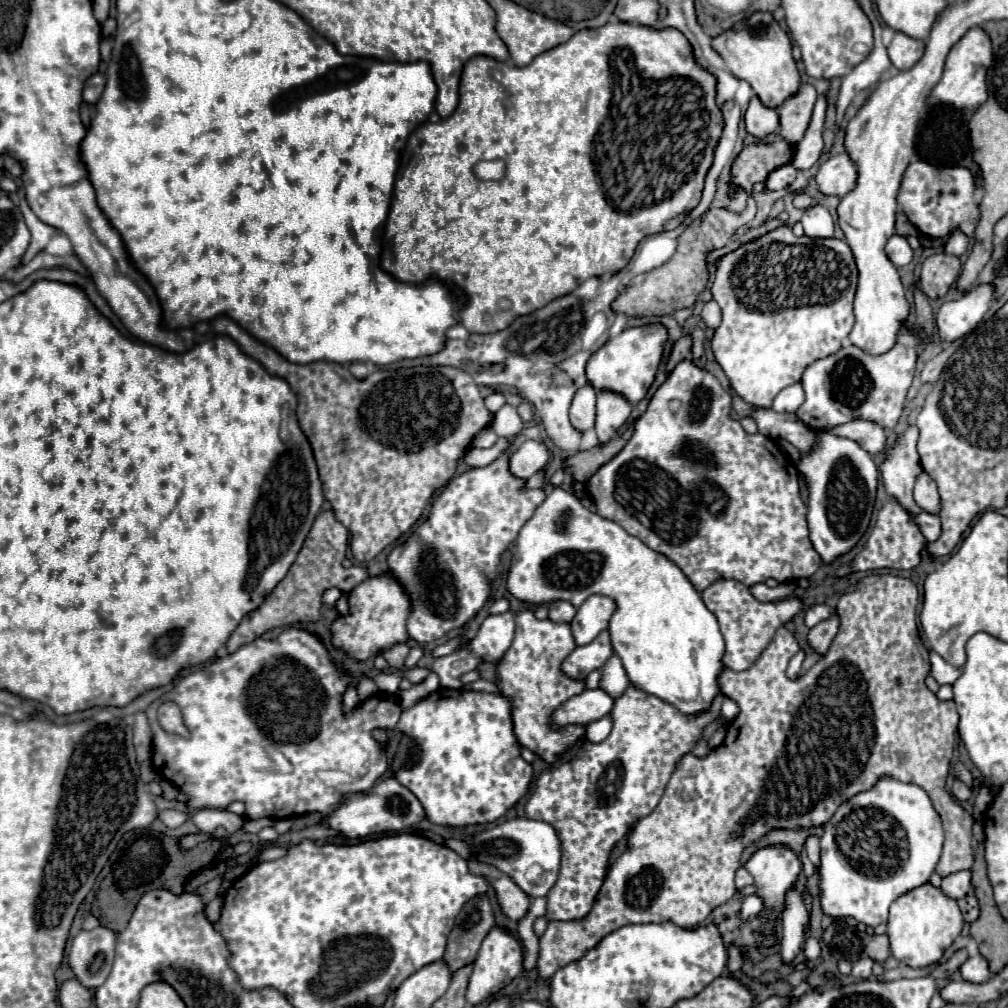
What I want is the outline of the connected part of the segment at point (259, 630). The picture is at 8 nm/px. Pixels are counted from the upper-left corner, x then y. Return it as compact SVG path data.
M322 511L310 533L308 539L304 541L296 563L290 567L288 575L274 587L274 591L264 599L264 603L246 615L242 623L236 627L236 631L230 635L226 643L226 651L234 653L238 647L252 643L254 639L262 637L266 631L282 625L296 625L296 623L310 623L320 619L320 603L322 603L322 593L330 587L338 587L342 591L352 591L358 583L362 583L368 577L366 567L342 567L342 559L346 555L348 547L348 531L346 527L334 519L332 511Z

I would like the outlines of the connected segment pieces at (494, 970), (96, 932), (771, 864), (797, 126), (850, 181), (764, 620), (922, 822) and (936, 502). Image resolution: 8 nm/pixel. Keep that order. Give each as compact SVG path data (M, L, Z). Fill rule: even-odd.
M492 927L490 933L486 935L486 939L482 941L482 947L478 951L478 957L474 961L474 971L470 975L468 981L468 991L466 991L466 999L472 1005L482 1003L484 999L492 997L494 993L498 993L502 987L506 987L516 975L520 975L522 971L522 961L524 961L524 951L522 951L522 943L510 935L504 927Z
M106 927L80 931L78 937L74 937L68 963L84 987L96 989L110 975L114 961L114 941L116 935Z
M770 845L770 847L758 849L756 853L752 853L752 857L746 861L746 869L754 875L756 893L764 899L764 905L766 905L766 909L760 913L762 917L766 917L766 927L762 931L762 943L774 945L776 937L774 937L774 929L772 929L772 919L776 915L780 915L782 905L784 905L784 893L790 887L794 887L794 883L798 881L798 875L802 871L802 863L800 863L798 855L788 845Z
M802 85L798 95L788 99L784 107L778 109L780 115L780 137L790 145L796 147L804 137L804 131L810 123L810 113L816 101L816 89L812 85Z
M844 153L830 157L820 165L816 185L822 195L844 197L856 185L856 165Z
M720 579L720 581L712 583L708 589L704 589L702 601L716 615L716 619L720 623L720 631L726 641L726 651L724 651L722 663L728 665L732 671L750 669L758 661L762 651L774 639L776 629L786 625L792 619L792 615L802 609L798 599L760 603L752 597L750 589L744 587L740 581L726 581L726 579Z
M884 775L870 787L848 801L844 801L832 819L824 825L820 839L820 867L818 867L818 889L820 889L820 907L828 917L854 917L856 921L876 927L888 921L888 907L906 891L924 885L940 859L944 843L942 819L932 807L928 793L914 785L902 783L890 775Z
M924 471L916 477L914 499L928 513L938 513L938 509L940 509L940 497L938 497L938 491L936 491L936 483Z

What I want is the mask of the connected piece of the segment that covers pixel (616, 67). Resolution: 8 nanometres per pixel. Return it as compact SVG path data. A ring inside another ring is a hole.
M622 21L608 23L598 29L584 29L584 31L578 31L570 41L538 55L526 67L514 67L510 61L500 63L492 57L482 57L482 55L472 57L462 71L460 101L454 113L438 123L422 123L408 139L406 147L410 149L410 159L400 169L396 179L390 215L386 223L386 239L390 243L380 257L380 267L402 283L418 285L428 279L438 279L450 287L456 287L456 289L462 287L464 295L458 309L458 319L470 333L502 331L514 319L528 315L536 309L542 309L550 301L568 295L578 287L582 279L600 277L602 273L606 275L606 273L622 271L628 265L630 257L634 255L636 245L646 235L660 233L670 219L678 217L680 213L686 215L698 205L704 177L708 167L712 165L714 147L722 131L722 115L714 103L714 95L716 95L716 79L694 63L692 47L688 39L676 29L656 31L644 25L622 23ZM476 159L502 159L506 163L506 177L502 181L476 179L472 171L476 165ZM484 313L492 315L488 323L484 323L482 319Z

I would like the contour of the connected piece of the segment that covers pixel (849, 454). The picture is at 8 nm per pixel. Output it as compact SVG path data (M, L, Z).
M830 431L818 433L816 449L798 461L798 469L808 479L808 531L810 541L822 561L830 565L856 547L870 525L876 501L878 467L870 453L852 439L842 439Z

